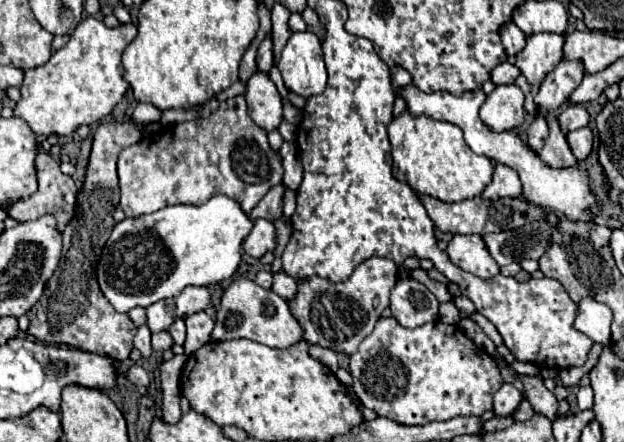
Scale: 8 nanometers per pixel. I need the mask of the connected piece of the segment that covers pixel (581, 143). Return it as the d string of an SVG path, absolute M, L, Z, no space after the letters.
M579 128L567 134L567 142L577 160L585 160L593 150L593 132L591 128Z

